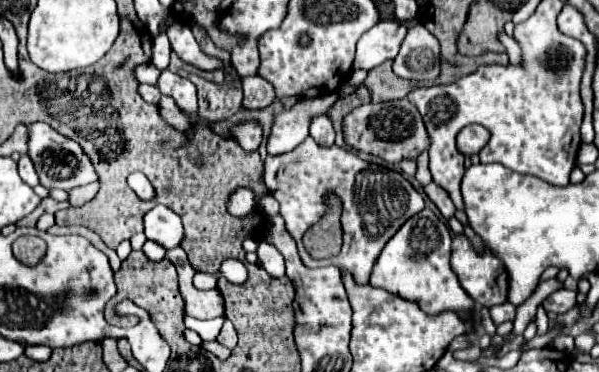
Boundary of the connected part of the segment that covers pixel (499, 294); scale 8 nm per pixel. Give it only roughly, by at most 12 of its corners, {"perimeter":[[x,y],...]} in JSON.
{"perimeter":[[465,235],[453,239],[451,267],[477,305],[505,303],[508,275]]}

